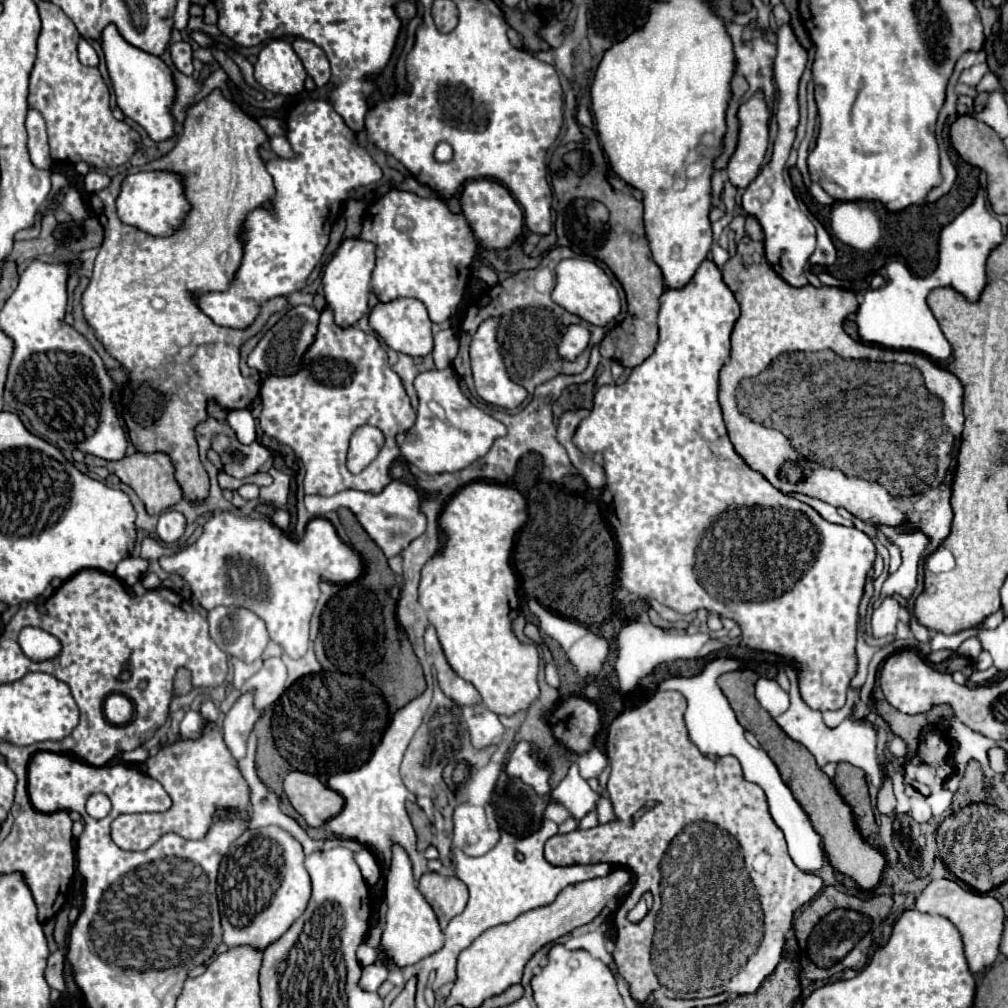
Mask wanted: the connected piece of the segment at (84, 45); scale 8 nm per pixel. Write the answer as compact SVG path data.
M79 39L79 61L83 65L91 65L91 67L97 67L99 65L97 51L85 39Z

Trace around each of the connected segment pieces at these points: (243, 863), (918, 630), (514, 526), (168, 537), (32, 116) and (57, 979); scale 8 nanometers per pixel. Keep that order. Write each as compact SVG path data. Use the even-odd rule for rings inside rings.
M277 825L245 829L241 837L231 843L229 853L221 859L217 877L225 945L253 945L265 949L291 927L311 897L311 881L303 859L303 845Z
M911 615L911 620L909 621L911 633L915 635L915 639L917 641L929 641L931 639L931 631L925 627L925 625L921 625L919 621L917 621L917 617L915 615Z
M473 481L471 485L465 485L455 495L455 501L443 509L443 517L439 517L443 531L447 531L447 545L423 565L419 581L419 603L427 611L429 623L437 629L447 663L459 677L473 683L481 695L483 707L505 717L527 711L539 697L537 649L535 645L523 645L513 635L511 627L519 615L519 599L517 579L509 567L509 553L513 547L513 535L527 521L525 507L525 497L513 487L487 481Z
M165 511L159 515L159 523L157 523L157 537L165 543L173 543L177 541L185 531L185 517L177 511Z
M31 109L27 113L25 127L27 127L27 147L31 151L31 163L39 169L49 169L51 167L51 157L49 157L45 121L43 121L41 113Z
M63 951L51 953L47 960L47 969L45 969L45 979L51 989L65 991L64 979L65 954Z

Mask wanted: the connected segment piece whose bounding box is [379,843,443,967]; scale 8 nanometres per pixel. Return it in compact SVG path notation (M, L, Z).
M397 843L393 845L391 851L393 851L391 867L387 873L387 883L385 883L385 901L389 909L387 909L387 925L385 925L379 947L391 955L393 963L397 963L399 967L405 967L439 951L443 947L443 931L437 923L437 917L431 905L425 901L425 897L417 889L407 851Z

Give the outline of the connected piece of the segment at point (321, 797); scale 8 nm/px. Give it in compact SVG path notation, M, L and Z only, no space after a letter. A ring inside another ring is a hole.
M291 771L285 777L283 789L295 807L295 811L311 825L323 827L331 817L339 815L345 801L339 793L329 789L323 781L313 775Z

